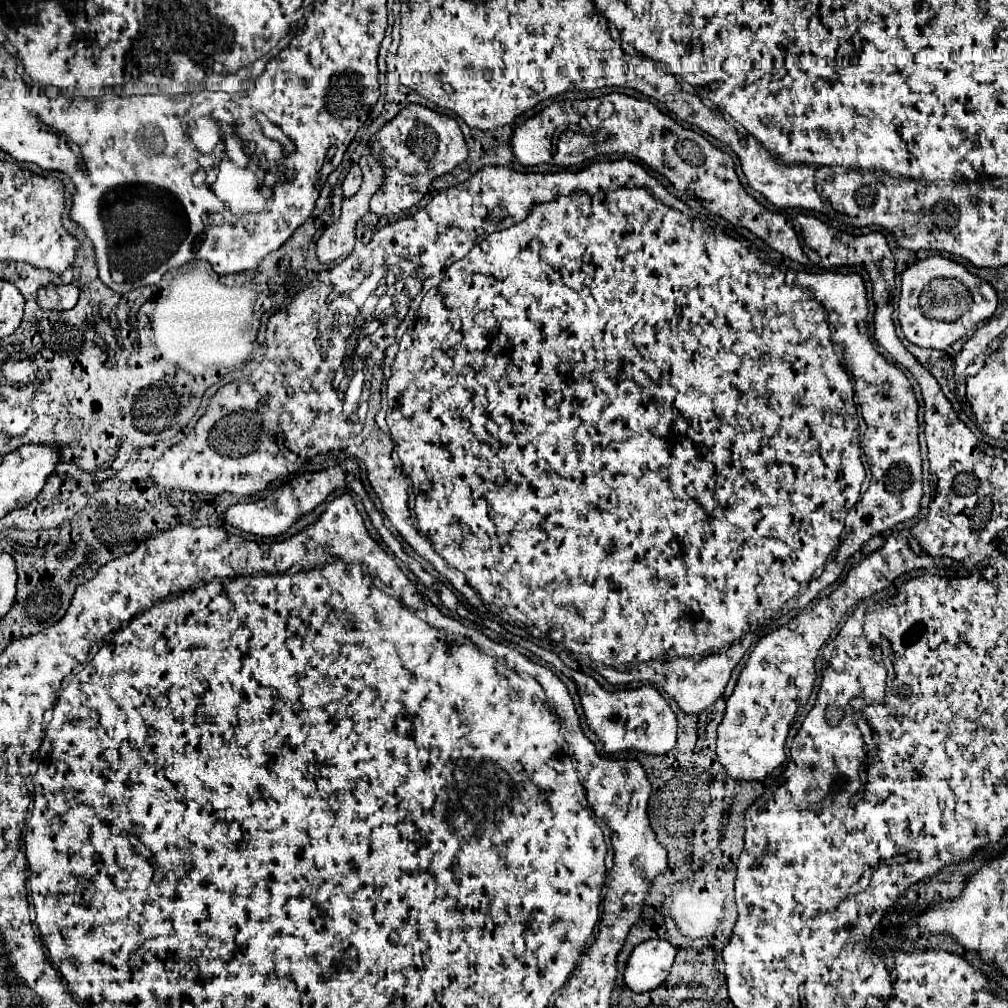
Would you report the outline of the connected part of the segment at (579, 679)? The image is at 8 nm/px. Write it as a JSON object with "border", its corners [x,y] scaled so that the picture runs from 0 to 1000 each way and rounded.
{"border":[[[568,667],[568,675],[574,683],[576,700],[582,710],[584,722],[598,736],[600,746],[612,744],[636,744],[642,748],[660,748],[670,740],[672,714],[660,692],[648,683],[628,683],[628,685],[598,685],[586,671]]]}

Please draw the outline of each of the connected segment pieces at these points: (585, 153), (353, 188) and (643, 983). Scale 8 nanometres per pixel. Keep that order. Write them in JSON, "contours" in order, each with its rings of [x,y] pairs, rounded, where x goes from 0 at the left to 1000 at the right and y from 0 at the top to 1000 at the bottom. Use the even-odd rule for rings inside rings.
{"contours":[[[[614,91],[572,101],[563,101],[563,105],[561,99],[549,101],[535,113],[521,119],[509,131],[505,145],[515,163],[570,165],[578,159],[600,155],[604,151],[626,153],[658,173],[670,185],[670,188],[691,196],[703,210],[741,226],[777,254],[793,262],[801,262],[801,254],[795,248],[791,230],[783,222],[781,214],[761,208],[745,192],[741,192],[729,173],[727,157],[721,151],[705,145],[693,131],[674,125],[666,115],[654,111],[650,103]],[[551,137],[553,143],[547,145],[547,139]]],[[[350,165],[346,169],[346,173],[342,175],[342,179],[340,179],[340,192],[342,194],[350,194],[356,188],[358,179],[360,179],[360,171],[356,169],[356,165]]],[[[658,931],[632,937],[622,952],[620,976],[628,984],[646,984],[654,980],[666,964],[670,946],[670,938]]]]}

